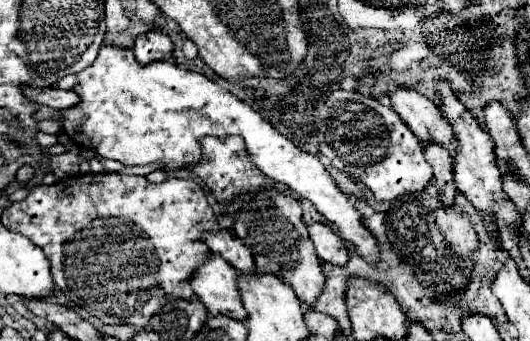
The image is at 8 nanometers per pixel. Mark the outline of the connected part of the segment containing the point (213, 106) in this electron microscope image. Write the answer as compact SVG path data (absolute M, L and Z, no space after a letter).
M103 45L95 63L87 69L83 69L79 75L79 85L73 89L79 93L81 103L63 111L63 129L65 133L83 149L93 149L105 159L115 159L123 165L149 165L153 161L163 161L169 171L183 169L185 165L191 165L193 161L199 161L201 147L199 141L205 135L215 137L229 137L239 135L245 139L247 153L251 161L273 181L287 185L291 191L301 195L303 199L309 199L319 213L325 215L329 223L335 223L341 231L341 237L349 241L355 251L371 265L379 265L379 247L373 237L373 233L365 225L365 217L355 209L349 195L345 195L335 179L327 173L323 163L311 155L295 147L289 139L285 139L277 129L273 129L257 111L253 111L247 103L231 95L227 89L217 85L215 81L207 79L201 73L193 73L187 69L181 69L169 61L155 61L149 65L139 65L131 49L119 49L111 45Z

